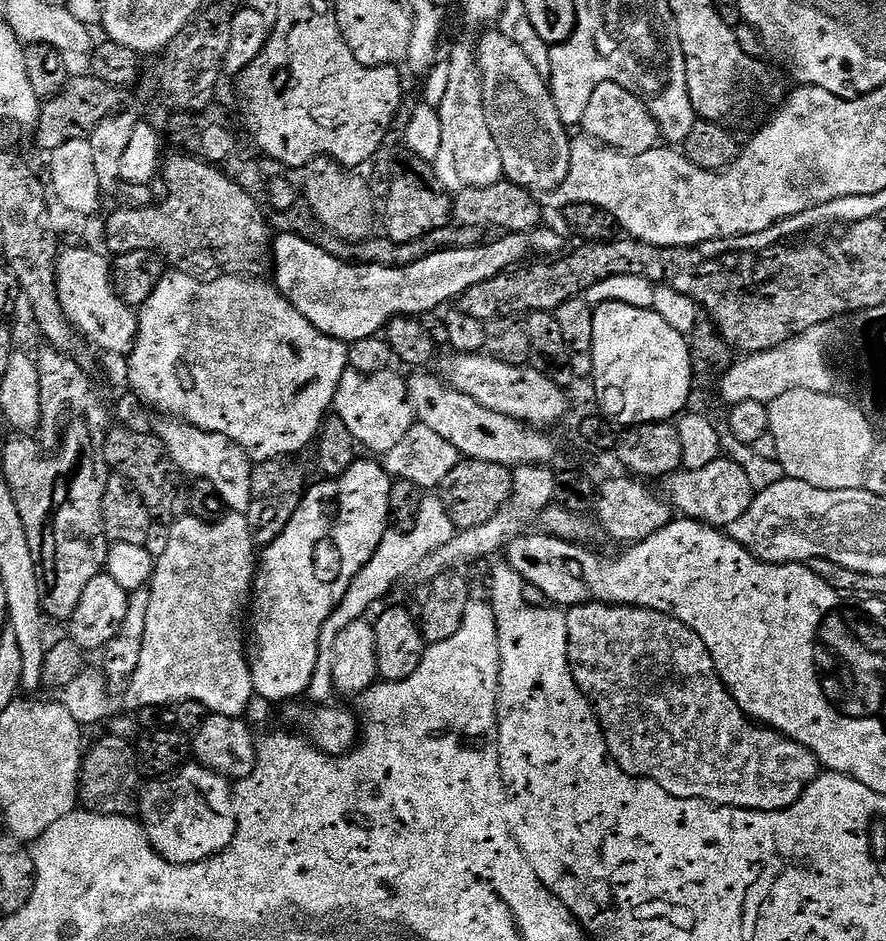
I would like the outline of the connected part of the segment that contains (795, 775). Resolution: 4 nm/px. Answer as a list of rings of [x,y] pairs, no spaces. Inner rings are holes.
[[[585,602],[569,607],[566,615],[568,657],[572,663],[572,673],[576,684],[585,693],[590,694],[596,716],[600,719],[600,729],[604,731],[604,737],[608,743],[608,752],[616,761],[616,765],[624,772],[658,782],[662,790],[678,798],[706,800],[710,804],[719,804],[722,808],[749,808],[759,812],[781,812],[783,808],[790,807],[794,802],[798,802],[798,798],[802,798],[804,791],[815,782],[817,776],[821,775],[822,765],[809,748],[777,732],[775,728],[753,722],[740,709],[736,704],[736,697],[728,692],[724,679],[716,673],[716,663],[710,650],[706,650],[702,638],[698,638],[698,634],[694,634],[694,630],[681,622],[678,617],[659,612],[654,608],[637,608],[635,604],[605,604],[603,602]]]

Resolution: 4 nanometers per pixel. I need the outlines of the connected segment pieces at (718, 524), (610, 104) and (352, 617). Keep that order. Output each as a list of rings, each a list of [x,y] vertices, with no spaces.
[[[727,458],[710,462],[710,466],[702,466],[702,470],[673,472],[667,477],[666,484],[667,499],[675,505],[681,517],[699,520],[702,524],[711,524],[713,528],[721,530],[738,522],[738,518],[742,518],[742,514],[750,510],[754,495],[754,487],[752,488],[747,470],[738,461]]]
[[[612,80],[598,86],[598,90],[590,94],[590,103],[586,105],[586,114],[582,121],[583,128],[585,137],[615,148],[618,152],[629,154],[648,152],[651,148],[657,147],[662,140],[660,126],[652,117],[647,103],[631,87],[615,84]]]
[[[428,494],[420,504],[420,509],[416,512],[416,525],[409,532],[395,532],[389,530],[384,533],[382,542],[378,550],[366,562],[362,570],[350,582],[342,602],[333,610],[328,619],[327,627],[333,637],[342,634],[350,622],[361,619],[365,615],[370,604],[376,604],[399,580],[404,580],[408,575],[415,573],[422,561],[434,550],[446,546],[457,534],[456,523],[448,517],[446,506],[440,501],[439,495]]]

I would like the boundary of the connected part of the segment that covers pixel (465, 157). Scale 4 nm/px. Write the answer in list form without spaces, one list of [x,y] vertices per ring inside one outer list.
[[[468,44],[458,45],[448,56],[446,71],[446,94],[442,94],[438,109],[442,122],[442,147],[434,162],[438,182],[442,182],[452,194],[463,194],[471,188],[483,190],[501,183],[504,175],[502,154],[498,154],[498,142],[494,142],[490,122],[486,122],[484,87],[480,81],[480,66],[476,63],[476,48]]]

